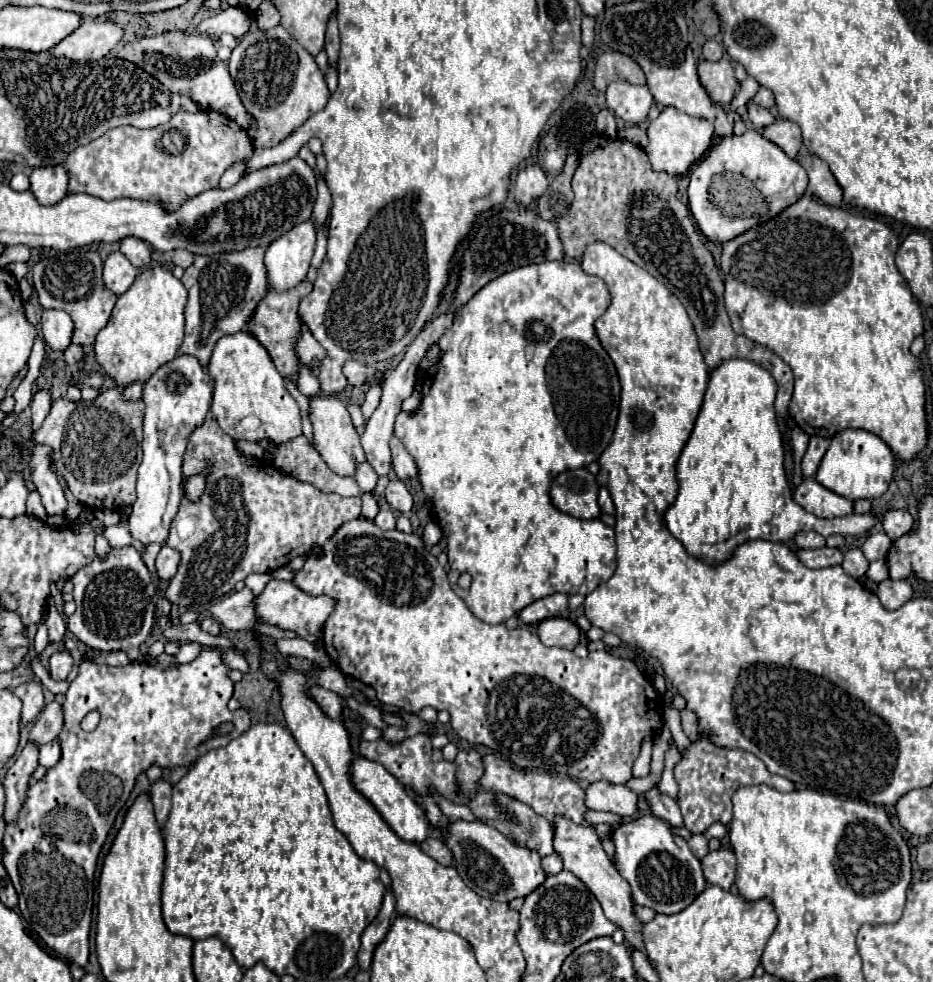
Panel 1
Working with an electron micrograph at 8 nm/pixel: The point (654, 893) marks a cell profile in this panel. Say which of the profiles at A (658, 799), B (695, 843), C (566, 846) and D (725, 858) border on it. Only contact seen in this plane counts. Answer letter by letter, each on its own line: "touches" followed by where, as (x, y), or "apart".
A: touches (660, 818)
B: touches (692, 851)
C: touches (625, 880)
D: touches (702, 872)

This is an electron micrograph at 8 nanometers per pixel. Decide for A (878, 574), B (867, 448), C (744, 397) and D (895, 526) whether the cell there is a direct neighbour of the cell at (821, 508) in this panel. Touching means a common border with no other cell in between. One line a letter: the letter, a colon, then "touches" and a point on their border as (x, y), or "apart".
A: apart
B: touches (832, 490)
C: touches (814, 514)
D: apart

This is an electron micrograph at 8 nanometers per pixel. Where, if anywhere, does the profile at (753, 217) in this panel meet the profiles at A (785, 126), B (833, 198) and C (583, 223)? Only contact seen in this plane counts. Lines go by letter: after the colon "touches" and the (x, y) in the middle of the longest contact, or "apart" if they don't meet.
A: touches (777, 146)
B: touches (805, 172)
C: touches (696, 222)

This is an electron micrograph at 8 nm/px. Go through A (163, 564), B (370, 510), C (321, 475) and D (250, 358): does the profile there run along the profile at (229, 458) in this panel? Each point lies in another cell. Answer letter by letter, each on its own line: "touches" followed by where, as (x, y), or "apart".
A: touches (179, 561)
B: touches (360, 505)
C: touches (311, 483)
D: touches (221, 426)

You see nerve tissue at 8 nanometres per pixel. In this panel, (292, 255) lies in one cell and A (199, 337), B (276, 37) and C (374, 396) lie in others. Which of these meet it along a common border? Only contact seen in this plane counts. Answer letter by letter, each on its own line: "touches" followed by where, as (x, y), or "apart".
A: touches (266, 268)
B: apart
C: apart

